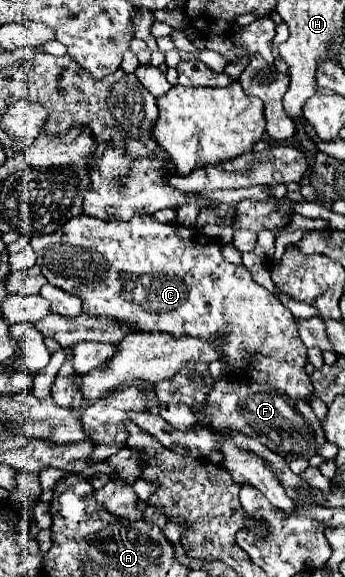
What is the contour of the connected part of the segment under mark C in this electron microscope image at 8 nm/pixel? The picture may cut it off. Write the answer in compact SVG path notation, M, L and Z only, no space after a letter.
M79 215L79 217L69 219L69 223L65 223L61 229L57 229L53 235L31 237L31 247L37 255L37 265L41 267L45 279L59 289L77 295L83 301L83 313L113 315L113 319L129 319L129 323L137 323L137 327L141 327L141 333L143 331L165 331L165 333L173 335L175 339L177 339L177 335L193 335L197 339L223 339L223 349L221 351L225 351L225 355L221 357L221 363L225 365L225 369L231 369L231 361L227 357L231 351L249 351L247 367L251 367L251 377L255 377L257 383L269 383L271 387L281 389L283 393L287 393L291 399L307 399L313 393L313 385L309 381L309 375L305 373L307 349L297 335L297 323L295 323L295 317L291 315L291 311L285 309L281 305L281 301L271 291L261 287L243 265L227 263L221 255L221 245L215 243L211 237L199 233L197 229L159 223L153 215L139 215L139 217L133 217L131 221L105 221L105 219L93 219L91 215Z

